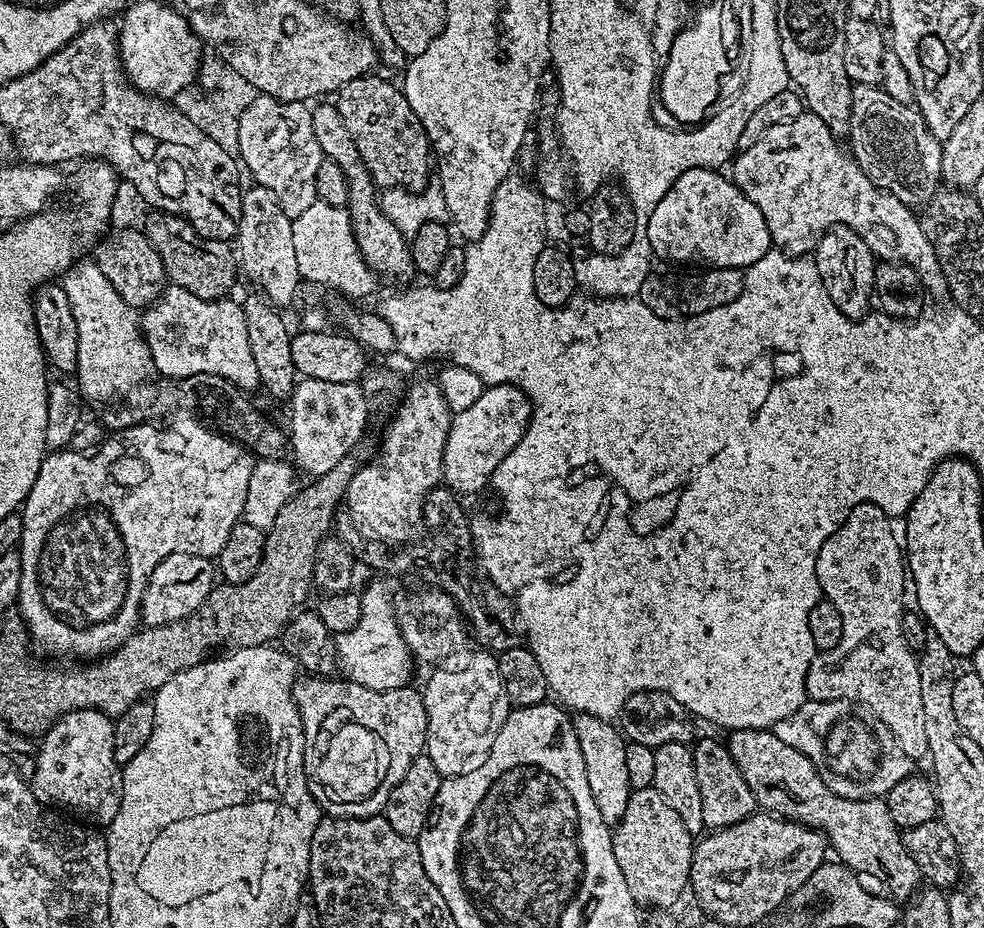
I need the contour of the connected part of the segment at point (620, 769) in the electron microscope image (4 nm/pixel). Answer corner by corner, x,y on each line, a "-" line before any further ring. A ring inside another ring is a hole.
576,714
572,716
574,734
578,734
578,750
582,750
582,762
586,762
586,782
590,782
590,794
594,794
594,803
602,818
610,826
616,825
626,814
626,802
634,790
630,786
630,777
626,774
626,740
619,727
613,721
603,720
597,716

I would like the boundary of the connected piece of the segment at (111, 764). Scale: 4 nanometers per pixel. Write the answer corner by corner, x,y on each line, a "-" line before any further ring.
83,708
77,712
68,712
61,716
58,722
54,722
52,729
45,732
39,741
36,769
30,787
34,798
38,798
38,802
49,809
71,814
77,821
87,822
92,826
107,826
111,824
114,814
118,814
118,806
124,801
123,785
122,766
114,758
113,717
102,714
97,708

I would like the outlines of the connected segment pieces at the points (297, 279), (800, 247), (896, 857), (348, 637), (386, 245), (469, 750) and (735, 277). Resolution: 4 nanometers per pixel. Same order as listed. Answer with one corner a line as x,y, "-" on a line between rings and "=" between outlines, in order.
259,186
245,187
240,197
240,229
234,237
234,248
238,253
238,264
257,284
265,300
273,306
288,304
302,286
297,257
294,255
293,217
282,214
282,206
270,194
270,190
=
805,111
803,115
788,120
785,124
770,126
758,138
758,142
754,142
754,146
739,149
730,164
730,179
738,186
738,190
742,190
742,194
746,194
746,198
750,198
750,202
754,202
754,206
758,206
758,210
762,210
762,218
766,218
766,230
770,230
773,245
789,258
815,253
820,239
836,225
844,224
854,230
854,234
858,234
858,238
862,238
866,246
870,246
877,261
912,267
917,272
925,293
929,297
933,296
936,302
940,302
942,298
944,300
948,296
946,278
943,277
930,240
923,234
920,216
909,205
894,198
894,194
877,188
874,182
870,182
870,178
866,178
855,160
846,156
844,160
836,144
839,144
837,137
830,134
826,122
822,122
822,118
814,113
=
733,728
727,733
726,743
734,762
738,762
738,770
742,770
742,778
746,778
746,786
750,786
757,805
763,811
783,816
785,820
798,820
808,828
823,832
834,856
836,852
835,859
839,863
861,877
873,876
876,880
888,880
886,892
893,901
907,901
921,887
920,871
914,858
906,854
902,829
896,825
894,818
890,818
887,799
872,796
869,800
855,800
834,794
826,782
822,782
814,762
810,762
806,754
794,750
794,746
786,746
786,742
782,742
782,738
778,738
769,729
=
380,584
370,585
369,588
365,590
364,596
361,595
359,597
359,601
360,617
358,618
358,626
354,626
354,630
341,632
335,637
336,658
339,671
343,673
347,679
358,682
370,690
394,690
395,688
405,687
405,685
411,681
408,679
412,676
414,657
412,653
408,651
406,642
400,636
400,625
396,622
393,601
388,601
388,592
=
320,102
312,108
312,121
314,122
314,135
318,137
318,146
322,146
327,159
338,162
348,179
348,203
346,209
349,218
352,220
353,236
356,239
358,250
361,257
368,264
370,270
376,273
377,277
388,280
408,280
414,276
412,267
412,249
405,235
400,232
399,228
385,216
378,207
378,189
372,176
366,170
354,142
350,138
350,132
342,122
342,116
338,114
335,103
=
476,650
476,653
465,662
461,668
448,668
452,666
440,666
428,680
428,685
422,688
424,705
426,706
426,742
424,743
426,754
434,766
438,766
438,774
441,778
451,778
470,774
470,770
478,770
482,762
490,754
494,746
494,738
498,738
498,730
506,722
510,705
506,686
502,686
502,674
498,674
498,662
496,656
487,650
=
704,266
701,272
659,272
653,271
642,282
638,299
658,318
663,320
683,320
690,316
706,314
718,306
726,306
742,294
745,273
738,268
713,268

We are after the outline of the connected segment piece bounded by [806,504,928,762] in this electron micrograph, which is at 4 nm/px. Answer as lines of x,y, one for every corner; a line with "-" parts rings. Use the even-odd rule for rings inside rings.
855,504
853,508
847,509
846,515
839,521
838,527
833,531
832,537
820,548
820,553
816,556
816,573
818,574
818,582
823,599
829,600
834,606
834,610
838,610
838,614
842,618
842,638
838,642
838,646
834,646
828,652
820,652
812,660
810,670
806,674
806,690
808,691
807,699
809,700
838,700
848,702
853,700
856,704
865,704
878,719
881,720
883,727
889,732
894,739
896,745
900,747
913,762
923,761
928,754
928,743
926,742
926,726
922,722
922,693
920,684
918,683
918,666
916,665
918,656
913,649
909,648
904,635
900,629
900,613
905,611
904,604
904,588
906,592
906,560
902,555
902,544
892,533
893,521
881,510
876,504

